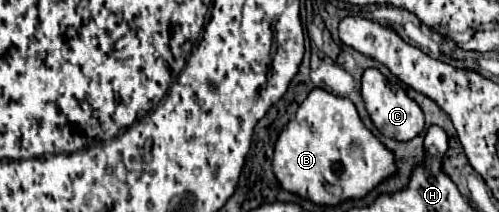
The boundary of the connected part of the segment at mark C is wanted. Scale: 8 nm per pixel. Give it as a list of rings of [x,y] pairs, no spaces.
[[[366,69],[360,85],[362,85],[360,93],[364,99],[366,111],[382,135],[392,137],[396,141],[410,141],[424,129],[422,109],[404,93],[404,89],[400,85],[390,85],[378,69]]]

